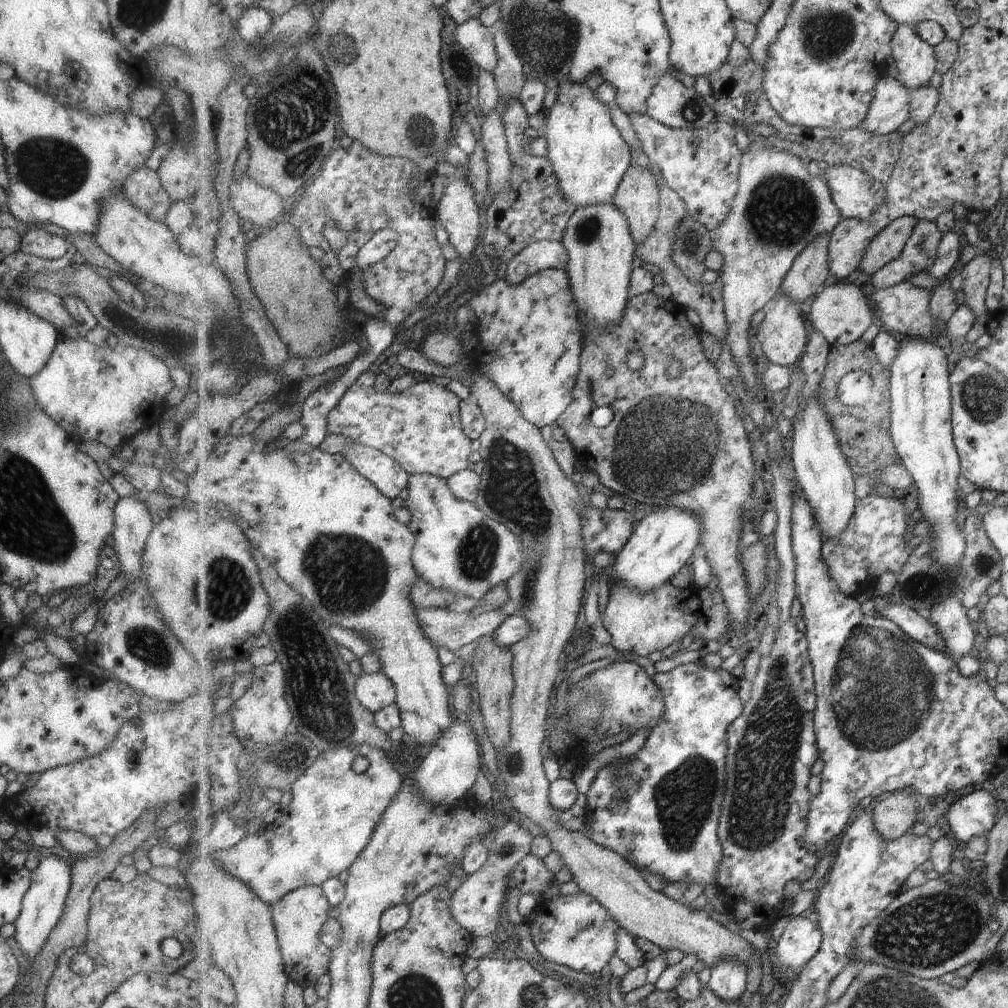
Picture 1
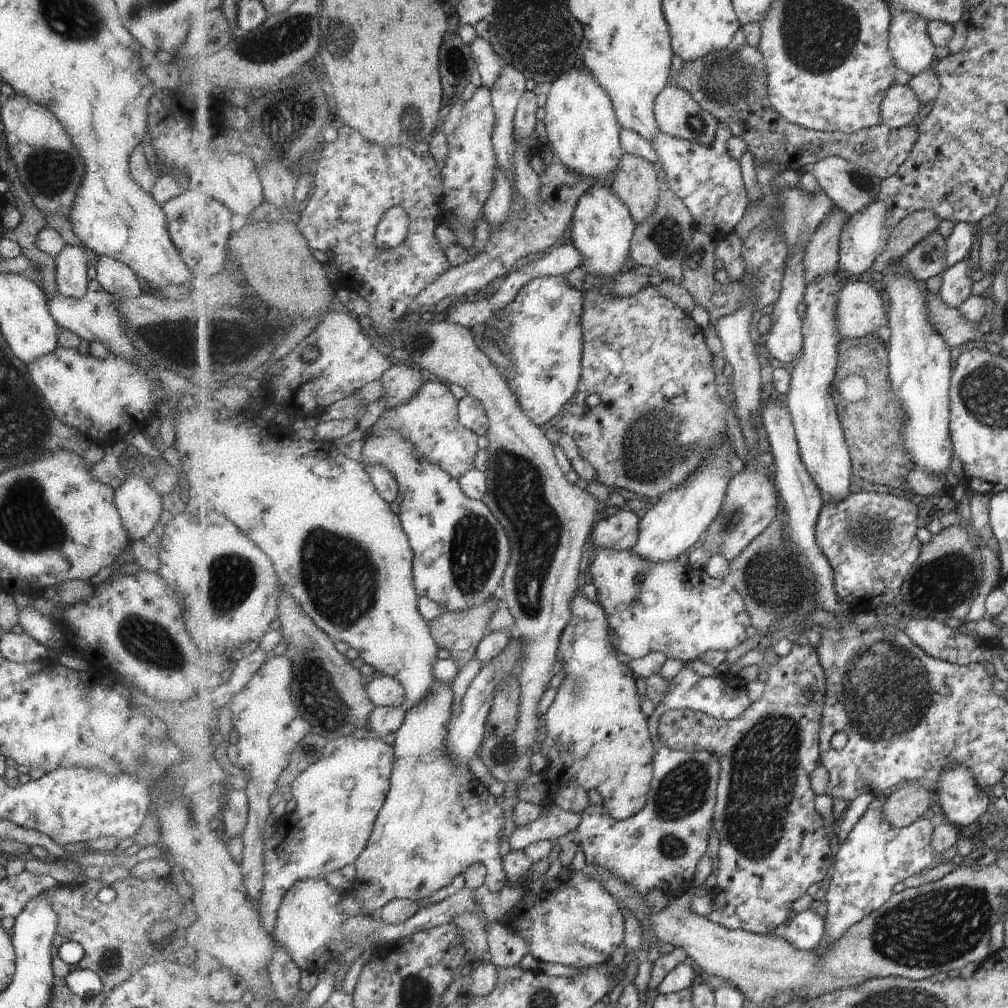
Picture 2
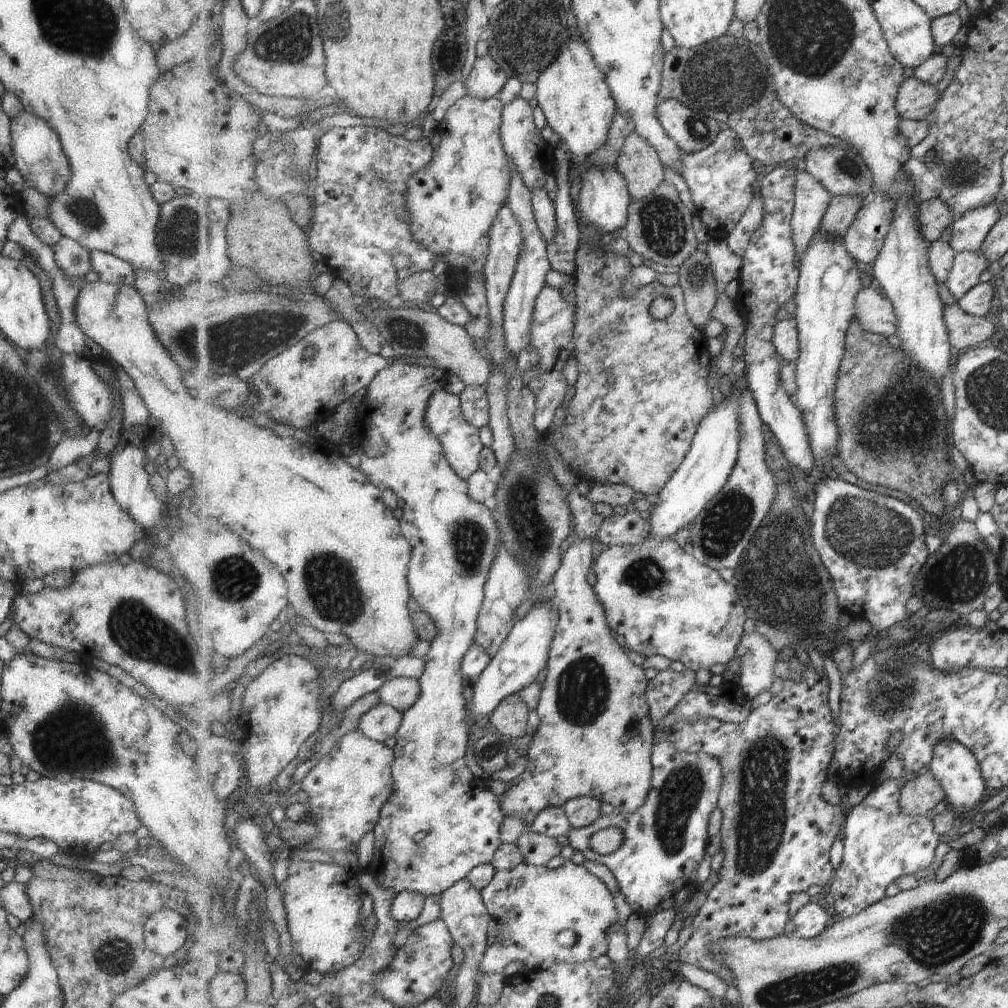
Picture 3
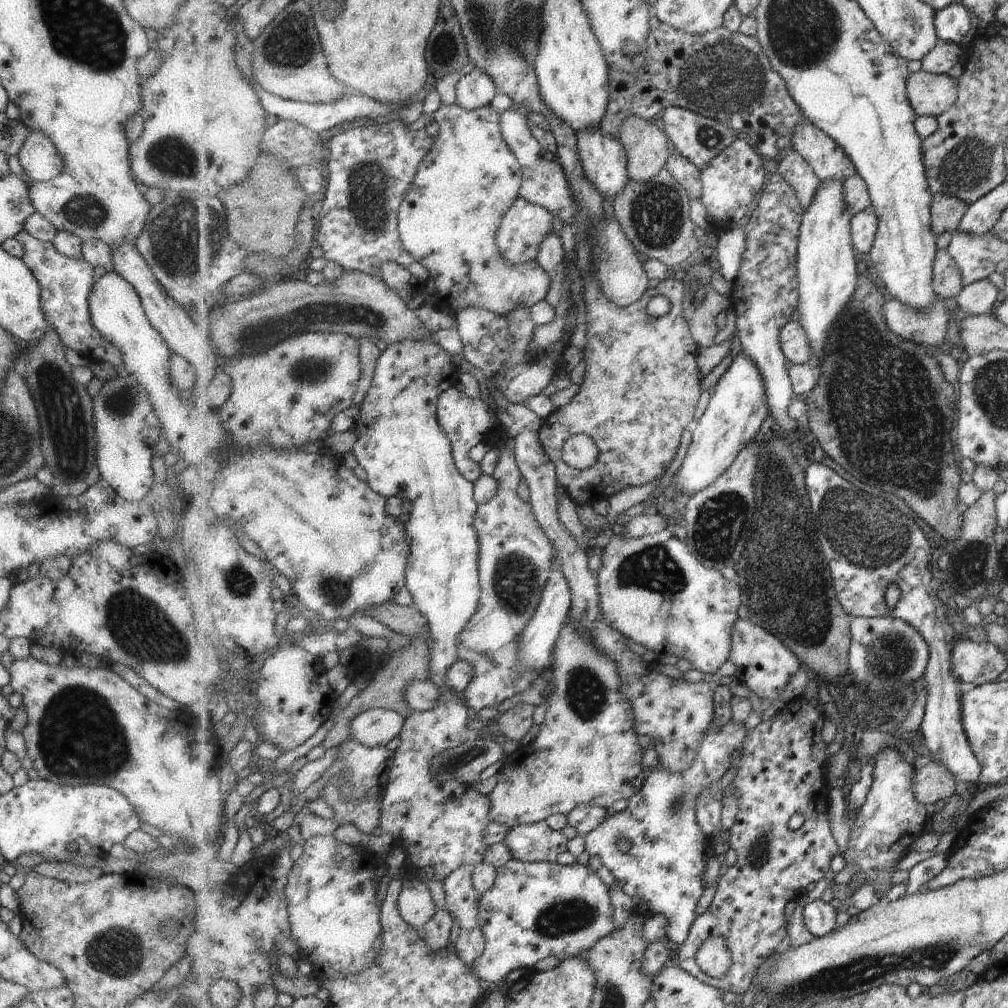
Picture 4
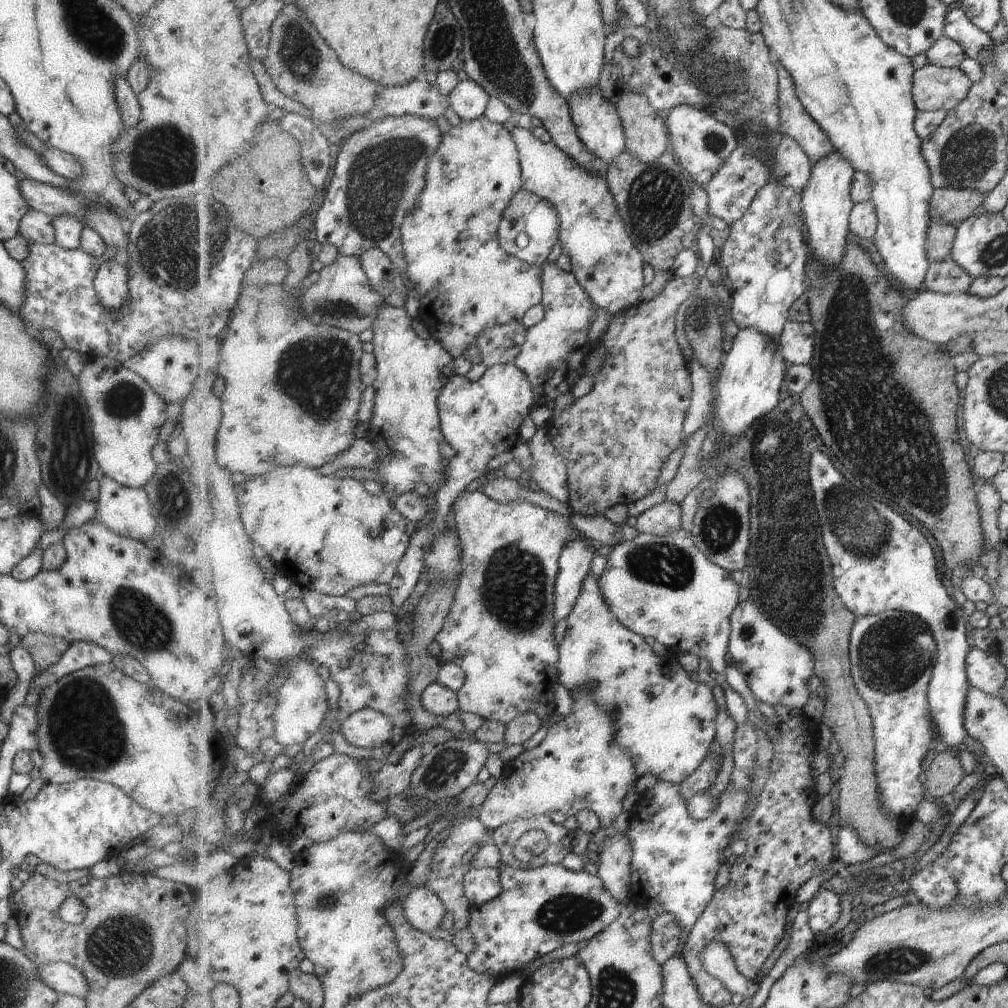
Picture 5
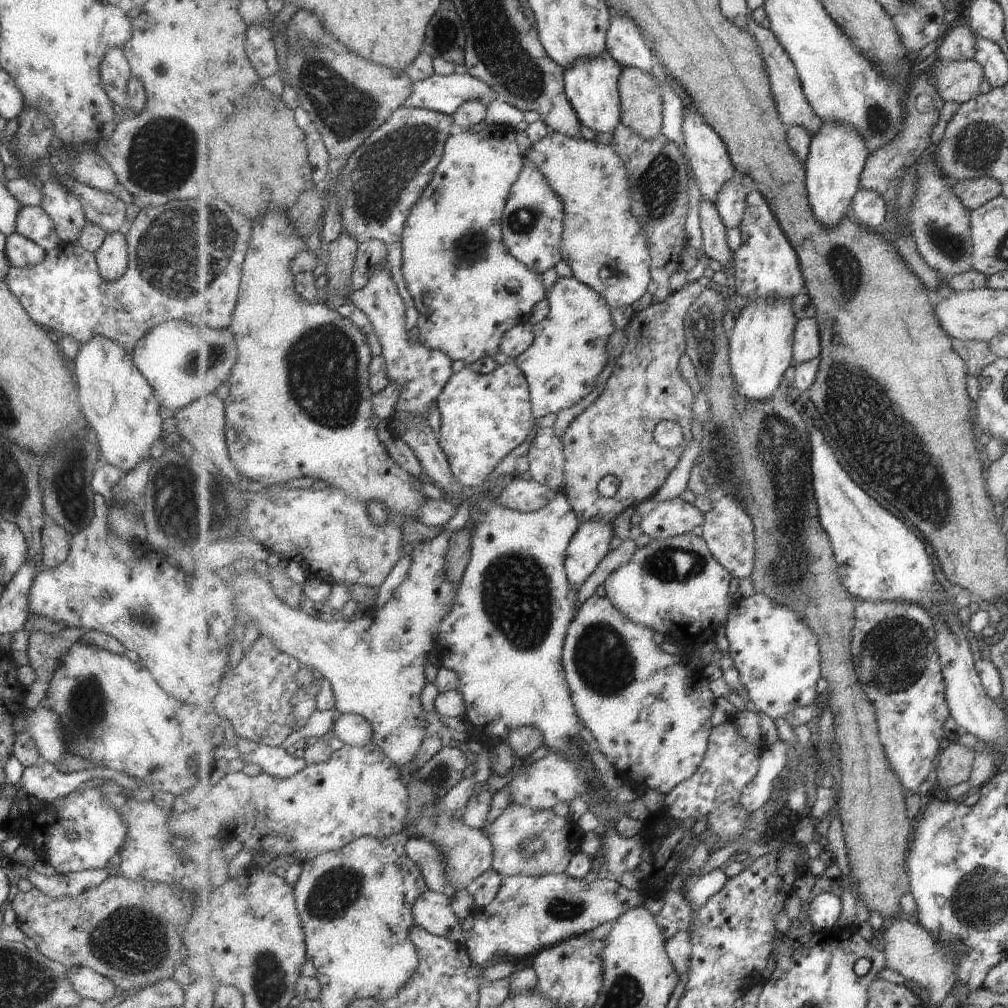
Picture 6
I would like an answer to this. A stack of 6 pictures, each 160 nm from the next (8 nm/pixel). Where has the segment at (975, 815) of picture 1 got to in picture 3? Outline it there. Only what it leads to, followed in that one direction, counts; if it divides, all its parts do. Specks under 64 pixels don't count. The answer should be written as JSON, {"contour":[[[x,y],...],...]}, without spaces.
{"contour":[[[943,740],[933,752],[933,762],[928,769],[937,782],[944,787],[946,801],[952,805],[956,811],[967,812],[973,810],[977,804],[982,804],[985,800],[985,790],[987,784],[982,774],[980,763],[973,755],[973,752],[957,742],[957,740]]]}

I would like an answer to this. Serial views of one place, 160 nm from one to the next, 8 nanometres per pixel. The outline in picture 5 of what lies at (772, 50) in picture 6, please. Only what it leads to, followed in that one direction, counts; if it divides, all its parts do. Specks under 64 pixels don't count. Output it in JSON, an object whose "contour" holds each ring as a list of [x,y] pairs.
{"contour":[[[774,59],[774,64],[779,70],[780,83],[781,126],[779,132],[795,138],[813,164],[821,162],[823,158],[829,158],[829,154],[837,152],[832,139],[804,108],[804,104],[796,94],[796,84],[787,68],[777,59]]]}

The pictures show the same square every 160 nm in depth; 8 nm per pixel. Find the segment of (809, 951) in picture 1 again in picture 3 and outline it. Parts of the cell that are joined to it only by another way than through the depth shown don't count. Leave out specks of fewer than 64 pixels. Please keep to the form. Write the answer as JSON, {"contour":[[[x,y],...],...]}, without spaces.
{"contour":[[[808,903],[793,916],[794,934],[803,939],[813,939],[824,934],[829,927],[831,913],[819,904]]]}

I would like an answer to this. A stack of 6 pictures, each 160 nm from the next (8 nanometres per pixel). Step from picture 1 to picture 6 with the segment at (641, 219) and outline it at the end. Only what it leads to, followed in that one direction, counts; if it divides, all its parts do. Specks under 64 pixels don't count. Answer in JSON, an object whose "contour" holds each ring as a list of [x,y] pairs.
{"contour":[[[624,68],[620,77],[622,123],[645,140],[657,140],[663,129],[663,92],[651,74]]]}

